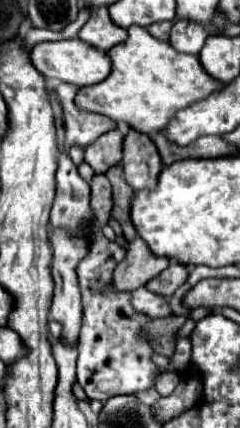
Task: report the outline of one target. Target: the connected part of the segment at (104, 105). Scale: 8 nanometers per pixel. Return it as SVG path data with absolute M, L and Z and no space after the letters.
M140 25L128 27L128 39L114 45L106 55L112 61L110 75L102 83L78 89L76 107L88 113L100 113L116 123L126 123L140 133L162 131L180 109L222 89L222 83L204 73L196 55L178 53L170 43L158 41Z

